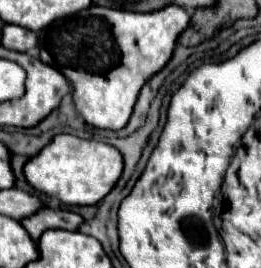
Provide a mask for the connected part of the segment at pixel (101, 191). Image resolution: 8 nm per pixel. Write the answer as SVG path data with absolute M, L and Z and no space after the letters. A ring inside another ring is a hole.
M71 134L55 136L37 156L23 166L25 180L41 194L57 196L63 204L97 204L117 182L123 170L123 158L117 148L97 140L83 140Z

